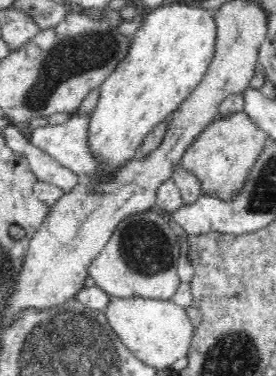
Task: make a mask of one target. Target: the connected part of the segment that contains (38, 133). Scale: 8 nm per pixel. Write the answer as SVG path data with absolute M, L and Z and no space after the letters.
M93 110L69 118L63 124L45 125L34 129L29 142L49 154L62 167L75 174L98 174L98 160L90 152L89 120Z

